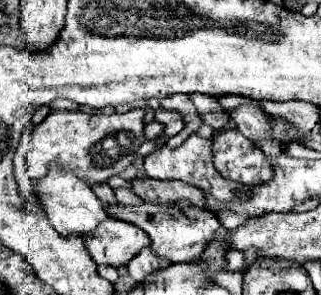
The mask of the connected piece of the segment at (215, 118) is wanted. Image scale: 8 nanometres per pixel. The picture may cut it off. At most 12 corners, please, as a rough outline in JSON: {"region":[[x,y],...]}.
{"region":[[225,111],[201,115],[203,123],[215,129],[223,127],[229,119]]}

